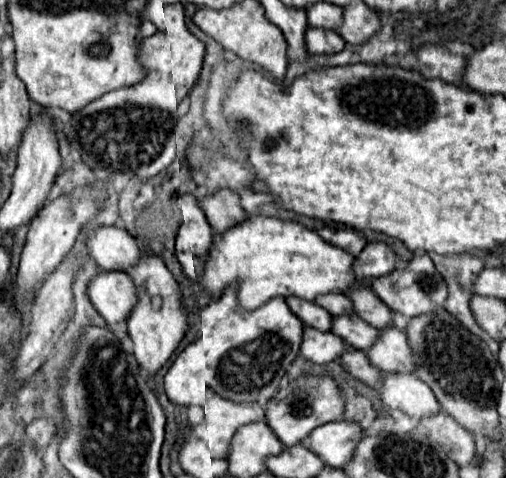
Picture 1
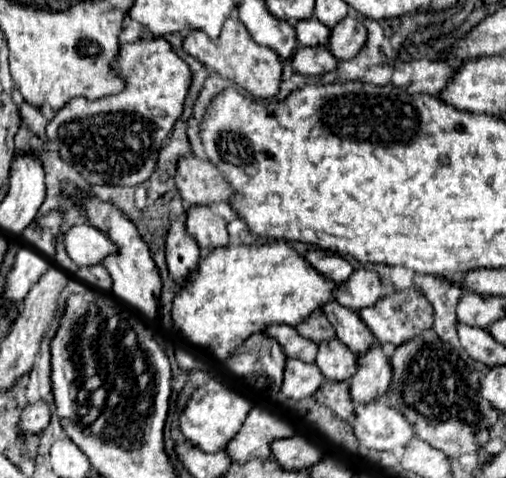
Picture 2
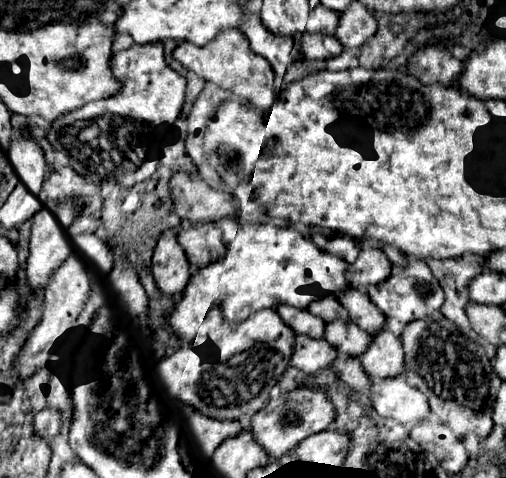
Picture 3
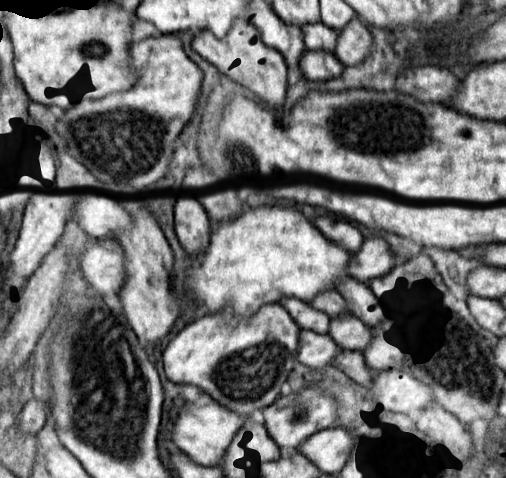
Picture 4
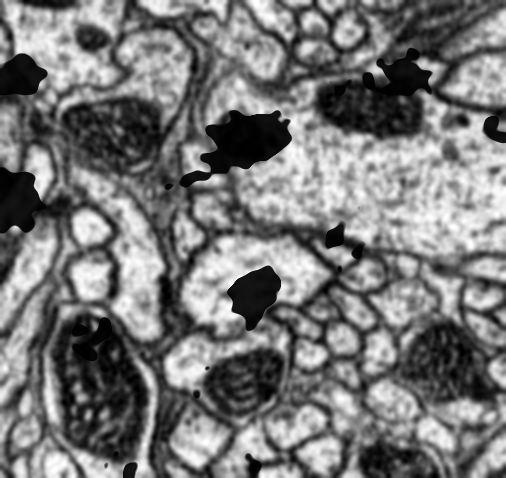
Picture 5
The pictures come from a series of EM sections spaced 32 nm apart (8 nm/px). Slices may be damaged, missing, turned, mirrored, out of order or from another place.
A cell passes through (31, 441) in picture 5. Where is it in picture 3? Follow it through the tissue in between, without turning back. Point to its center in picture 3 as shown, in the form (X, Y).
(48, 422)

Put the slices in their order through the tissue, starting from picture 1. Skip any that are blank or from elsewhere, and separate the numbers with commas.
1, 3, 4, 2, 5

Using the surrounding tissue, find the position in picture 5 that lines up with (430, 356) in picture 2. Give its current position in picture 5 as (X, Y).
(439, 339)

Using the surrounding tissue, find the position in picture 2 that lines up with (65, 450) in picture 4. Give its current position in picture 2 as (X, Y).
(72, 444)

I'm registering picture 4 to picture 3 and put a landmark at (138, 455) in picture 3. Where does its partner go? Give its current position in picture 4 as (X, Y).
(121, 450)

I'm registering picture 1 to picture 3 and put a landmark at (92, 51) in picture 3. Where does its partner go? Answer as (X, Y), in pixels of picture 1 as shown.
(117, 38)

